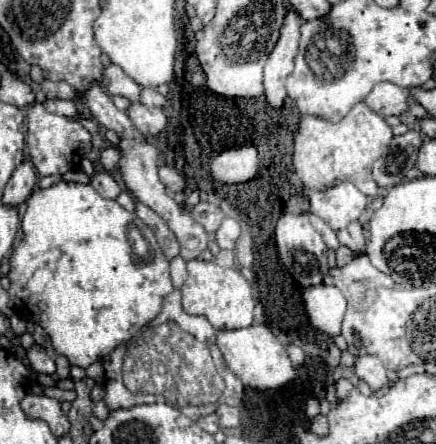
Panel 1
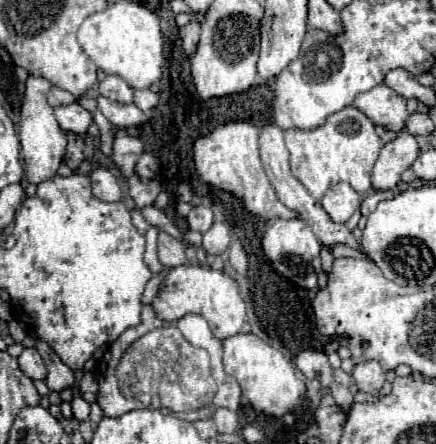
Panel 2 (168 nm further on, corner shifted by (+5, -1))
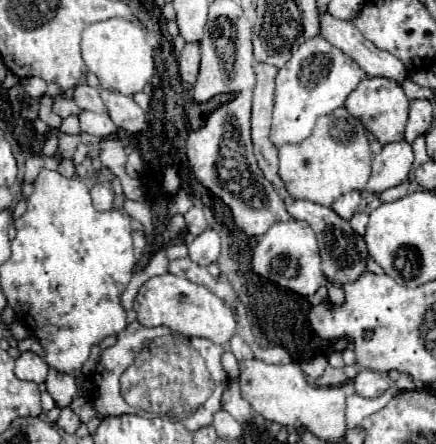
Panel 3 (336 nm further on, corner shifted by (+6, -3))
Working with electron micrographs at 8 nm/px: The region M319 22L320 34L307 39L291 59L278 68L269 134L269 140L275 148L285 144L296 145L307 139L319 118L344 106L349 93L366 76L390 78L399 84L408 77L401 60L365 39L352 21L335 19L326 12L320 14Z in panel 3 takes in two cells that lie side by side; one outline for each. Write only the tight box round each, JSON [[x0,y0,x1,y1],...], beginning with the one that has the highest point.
[[319,12,408,84],[269,34,366,148]]

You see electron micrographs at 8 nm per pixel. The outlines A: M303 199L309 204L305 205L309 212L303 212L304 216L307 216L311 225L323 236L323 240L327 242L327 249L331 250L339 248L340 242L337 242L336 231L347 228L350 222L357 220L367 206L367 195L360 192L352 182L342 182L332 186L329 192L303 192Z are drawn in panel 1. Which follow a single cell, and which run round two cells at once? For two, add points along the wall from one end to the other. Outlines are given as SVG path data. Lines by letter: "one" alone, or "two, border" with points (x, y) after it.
A: two, border (309, 211), (320, 217), (335, 231)

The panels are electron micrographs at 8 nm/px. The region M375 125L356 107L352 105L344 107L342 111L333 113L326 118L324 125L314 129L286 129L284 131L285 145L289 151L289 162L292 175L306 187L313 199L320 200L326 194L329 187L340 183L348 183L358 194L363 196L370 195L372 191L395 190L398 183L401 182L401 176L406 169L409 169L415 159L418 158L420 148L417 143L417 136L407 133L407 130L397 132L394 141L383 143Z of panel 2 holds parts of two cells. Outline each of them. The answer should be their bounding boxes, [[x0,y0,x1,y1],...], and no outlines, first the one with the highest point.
[[285,105,384,199],[371,130,420,191]]

